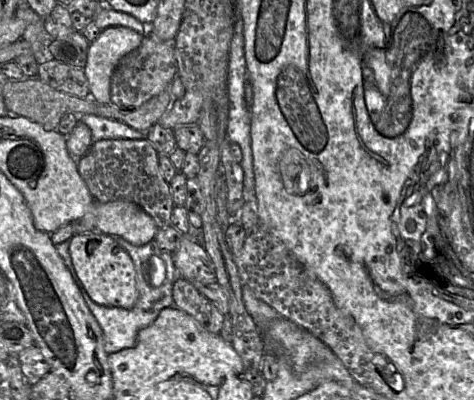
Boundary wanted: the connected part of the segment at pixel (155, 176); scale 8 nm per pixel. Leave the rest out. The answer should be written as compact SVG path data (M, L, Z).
M146 138L102 139L92 143L87 153L80 159L77 159L77 161L78 172L97 202L129 201L138 205L148 213L159 229L171 225L171 216L175 204L172 199L170 183L162 175L158 152Z

